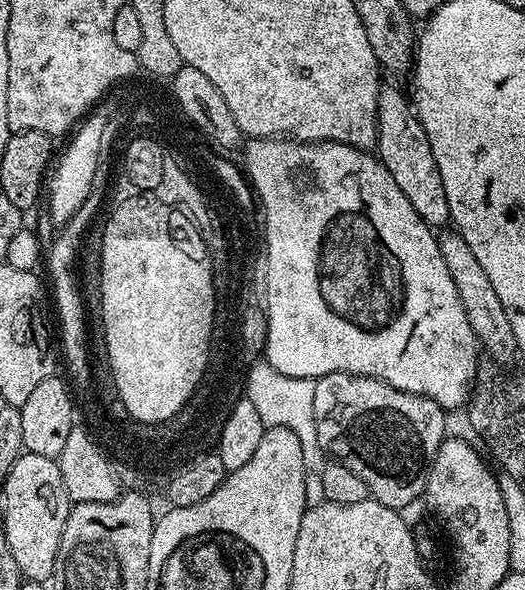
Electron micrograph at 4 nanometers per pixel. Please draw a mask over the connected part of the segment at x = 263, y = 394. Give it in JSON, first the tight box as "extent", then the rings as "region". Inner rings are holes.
{"extent":[244,359,327,506],"region":[[[258,359],[250,366],[244,382],[244,396],[259,411],[259,419],[267,427],[282,425],[295,431],[299,447],[303,447],[305,464],[305,503],[306,506],[326,504],[323,495],[323,467],[327,455],[321,450],[319,431],[315,431],[315,380],[311,377],[292,377],[275,371],[268,361]]]}

